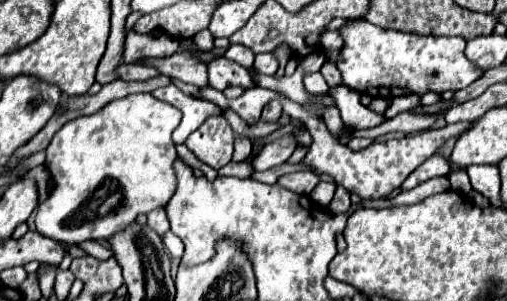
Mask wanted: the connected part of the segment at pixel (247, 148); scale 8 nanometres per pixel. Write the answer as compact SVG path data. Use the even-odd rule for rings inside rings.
M236 139L234 141L234 155L232 155L232 161L240 163L240 161L246 161L248 155L252 151L252 145L248 139Z

